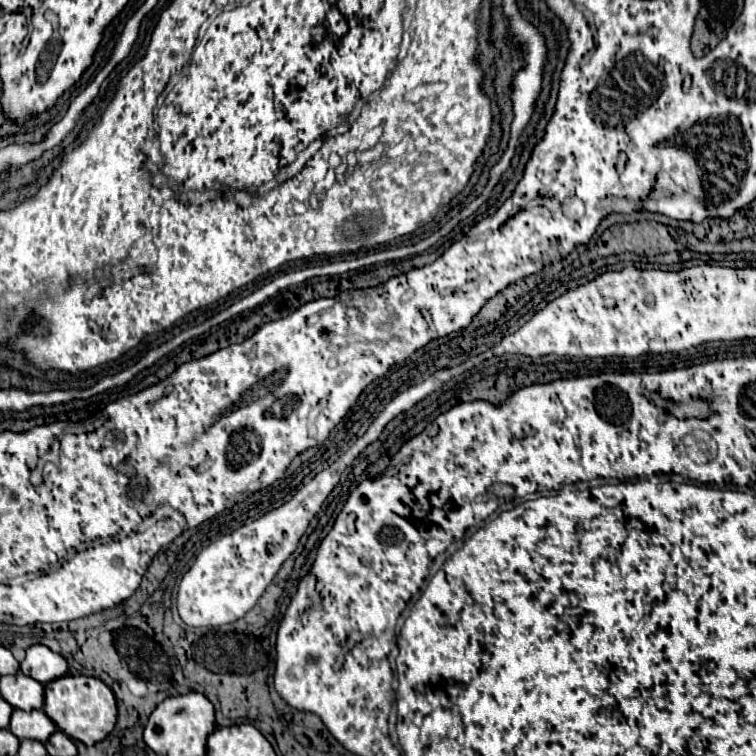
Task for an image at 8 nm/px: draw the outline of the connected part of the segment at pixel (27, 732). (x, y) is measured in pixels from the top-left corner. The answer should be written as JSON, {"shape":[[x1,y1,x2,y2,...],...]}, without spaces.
{"shape":[[13,710,9,730,11,730,19,740,31,738,31,740,47,742,49,736,55,732,55,724,51,722,51,718,49,718,43,710,31,710,31,712]]}

